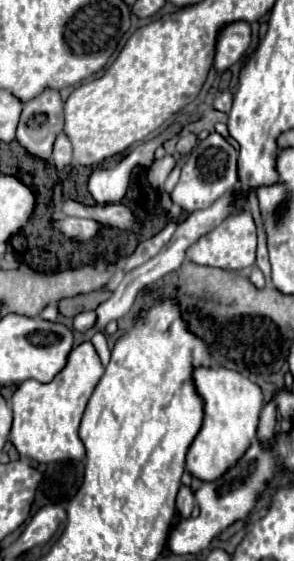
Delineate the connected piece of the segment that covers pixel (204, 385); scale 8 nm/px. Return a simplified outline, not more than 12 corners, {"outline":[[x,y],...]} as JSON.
{"outline":[[196,367],[204,423],[186,455],[202,481],[248,449],[264,405],[242,373]]}

